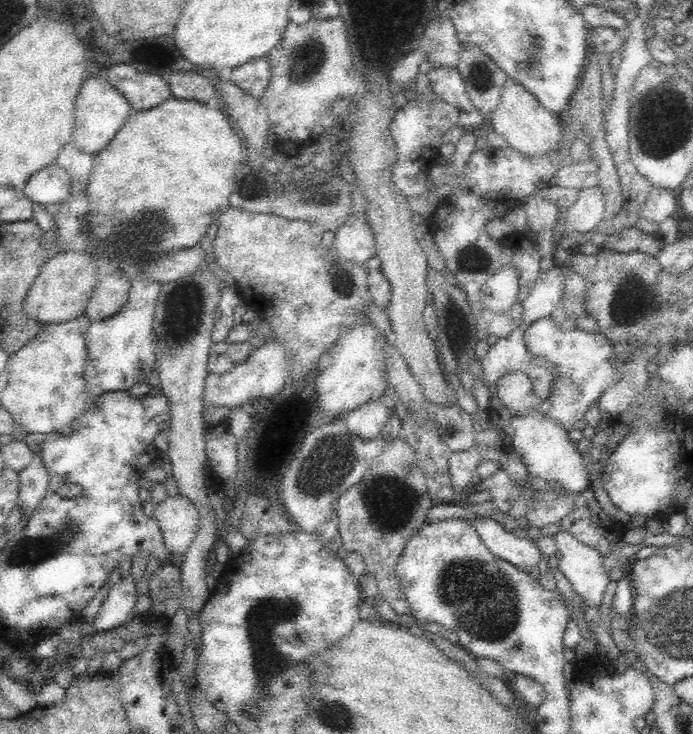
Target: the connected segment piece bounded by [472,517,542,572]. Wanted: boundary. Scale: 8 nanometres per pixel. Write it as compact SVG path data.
M482 517L472 524L482 545L498 559L506 561L522 571L530 571L539 563L540 545L536 540L518 538L514 533L506 532L500 524L500 517Z

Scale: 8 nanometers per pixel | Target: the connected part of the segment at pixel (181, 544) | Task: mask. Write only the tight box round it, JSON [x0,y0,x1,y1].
[153,494,200,556]

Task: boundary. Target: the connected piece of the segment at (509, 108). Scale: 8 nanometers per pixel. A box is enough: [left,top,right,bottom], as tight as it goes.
[488,79,565,156]

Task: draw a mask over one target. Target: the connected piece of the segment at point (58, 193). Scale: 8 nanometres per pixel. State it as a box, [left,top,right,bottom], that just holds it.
[23,162,73,206]

